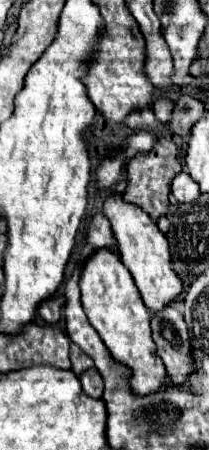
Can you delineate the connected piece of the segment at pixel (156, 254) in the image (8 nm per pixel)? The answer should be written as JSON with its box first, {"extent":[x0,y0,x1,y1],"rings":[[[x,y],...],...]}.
{"extent":[103,195,183,313],"rings":[[[109,195],[103,205],[103,213],[109,217],[109,221],[113,225],[113,233],[119,243],[117,249],[121,253],[121,261],[133,275],[133,281],[141,293],[145,307],[155,313],[155,311],[171,305],[183,291],[183,283],[181,283],[179,275],[173,271],[171,251],[169,251],[169,243],[167,243],[165,235],[155,227],[155,223],[151,221],[151,217],[147,213],[143,213],[135,205],[125,203],[121,199],[121,195]]]}

